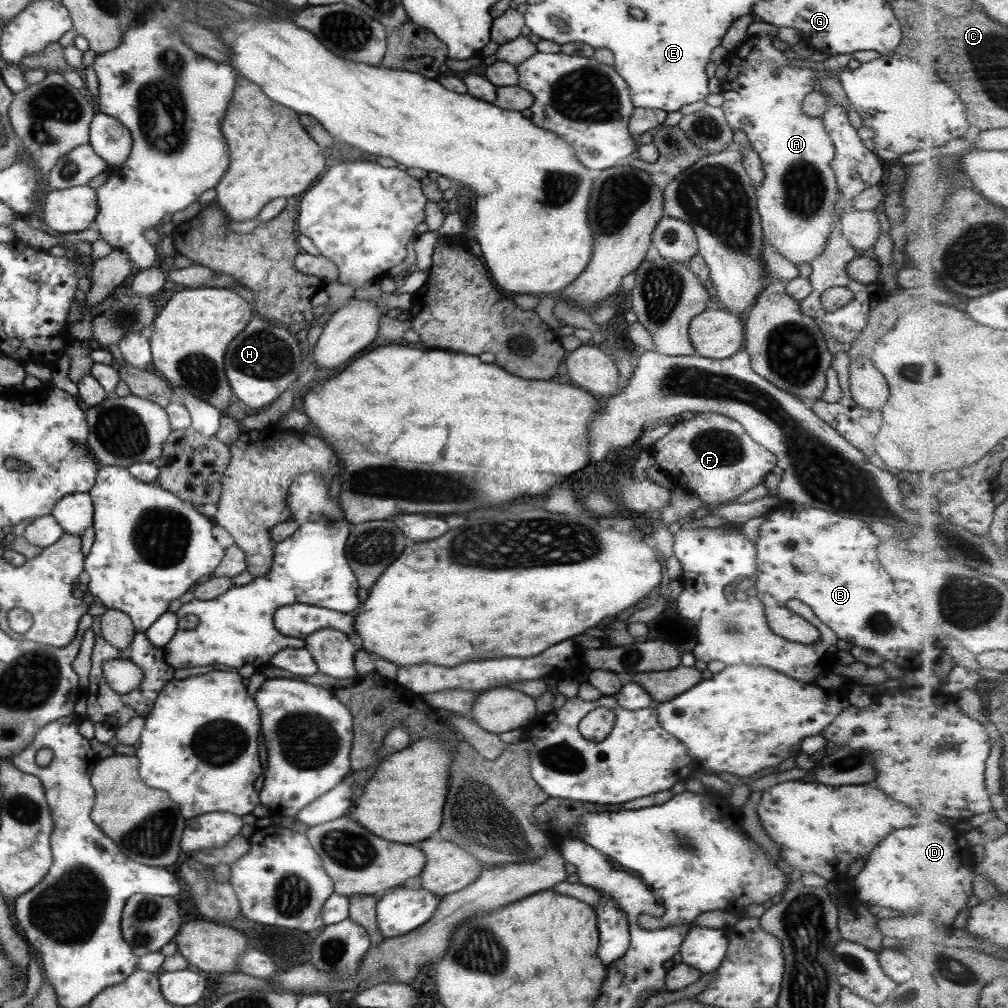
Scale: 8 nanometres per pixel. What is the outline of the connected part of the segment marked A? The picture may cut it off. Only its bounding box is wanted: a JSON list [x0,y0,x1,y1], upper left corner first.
[720,35,837,264]

